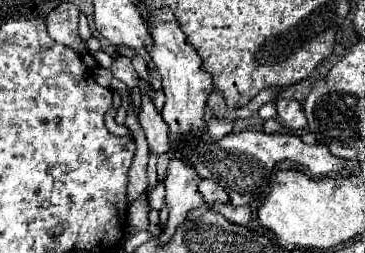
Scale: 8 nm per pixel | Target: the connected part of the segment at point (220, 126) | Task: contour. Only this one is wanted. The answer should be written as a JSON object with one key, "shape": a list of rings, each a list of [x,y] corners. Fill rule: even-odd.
{"shape":[[[213,118],[207,122],[207,130],[211,134],[211,138],[219,140],[221,136],[229,134],[233,130],[233,122],[225,122],[225,120],[219,120],[219,118]]]}

